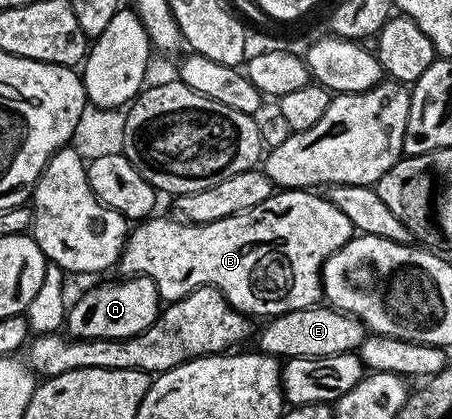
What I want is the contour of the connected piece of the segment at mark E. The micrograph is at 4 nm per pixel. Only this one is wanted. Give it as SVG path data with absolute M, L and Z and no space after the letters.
M317 305L306 309L294 309L290 313L271 316L264 328L259 328L259 350L266 355L275 355L281 361L306 357L334 357L347 351L359 352L366 336L366 328L360 319L338 311L331 305Z

